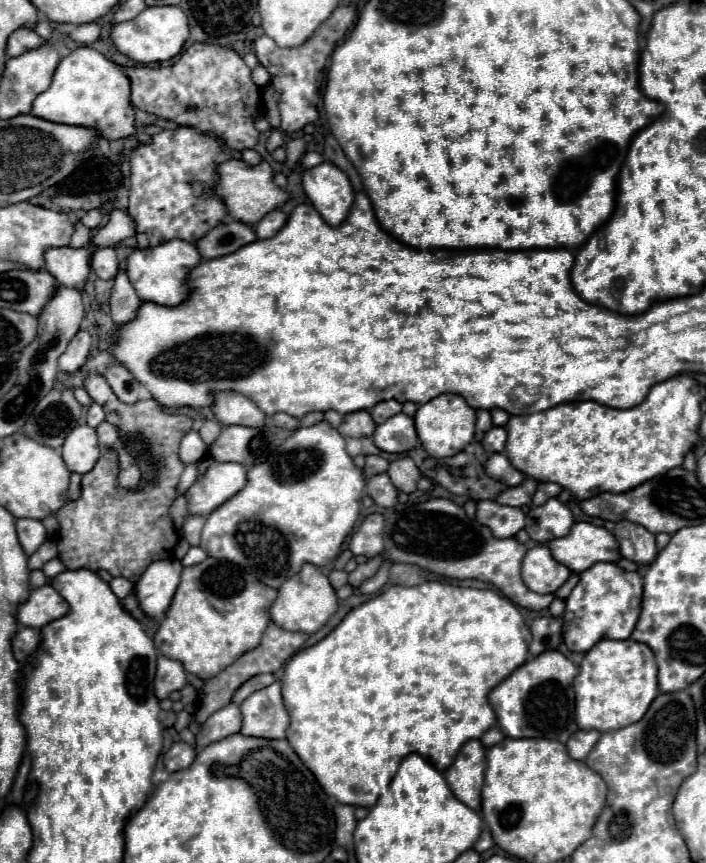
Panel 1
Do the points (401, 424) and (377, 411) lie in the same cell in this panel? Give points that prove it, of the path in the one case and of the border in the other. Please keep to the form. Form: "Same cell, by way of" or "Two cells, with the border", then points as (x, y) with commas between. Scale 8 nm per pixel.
Two cells, with the border (377, 424), (384, 423), (384, 421), (387, 421), (390, 417), (396, 416), (398, 413), (402, 412)

